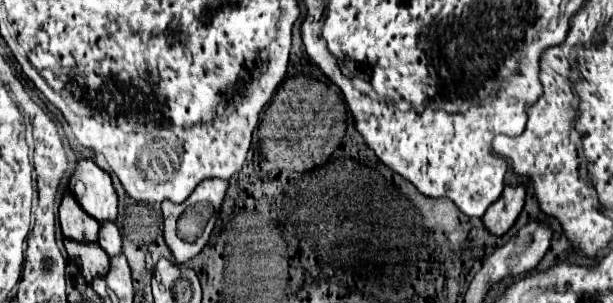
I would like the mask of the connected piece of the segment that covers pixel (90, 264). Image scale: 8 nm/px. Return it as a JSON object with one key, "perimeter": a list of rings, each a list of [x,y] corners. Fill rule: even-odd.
{"perimeter":[[[64,238],[64,246],[66,252],[70,254],[70,258],[74,258],[74,262],[78,264],[80,272],[84,274],[86,282],[92,282],[94,276],[102,276],[108,272],[108,256],[104,256],[104,248],[100,248],[100,244],[76,244],[76,240],[68,240]]]}

